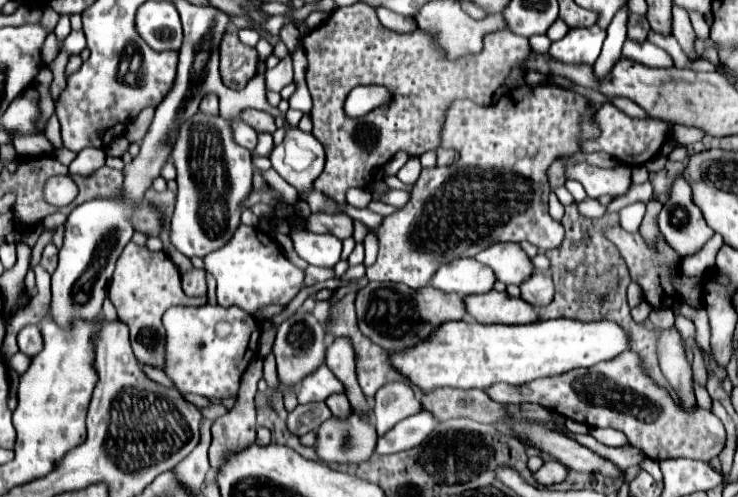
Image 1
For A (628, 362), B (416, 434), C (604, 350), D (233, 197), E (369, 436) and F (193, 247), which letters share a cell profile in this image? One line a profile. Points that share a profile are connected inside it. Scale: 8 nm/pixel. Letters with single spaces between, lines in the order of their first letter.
A
B
C
D F
E

